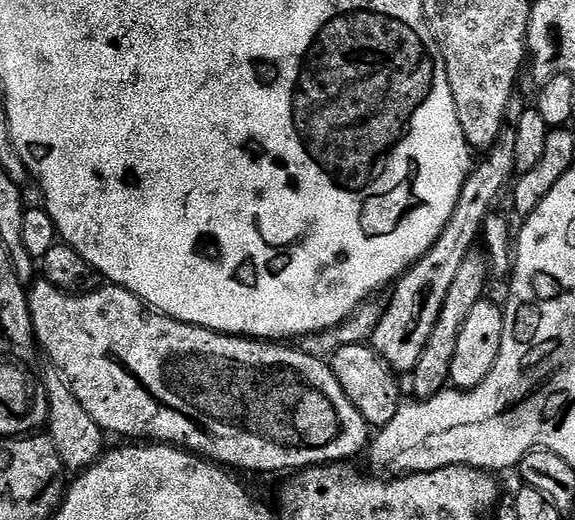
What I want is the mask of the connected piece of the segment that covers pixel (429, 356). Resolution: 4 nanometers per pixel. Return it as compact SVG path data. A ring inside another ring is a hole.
M470 249L466 258L462 260L461 267L457 270L457 275L445 296L445 303L441 308L441 314L438 315L437 325L433 328L429 342L426 343L425 350L422 351L421 358L418 359L417 366L411 373L414 390L412 393L418 399L435 396L448 385L451 370L458 357L461 330L464 329L473 306L479 300L484 299L486 293L484 290L491 270L486 255L480 249L477 250Z

